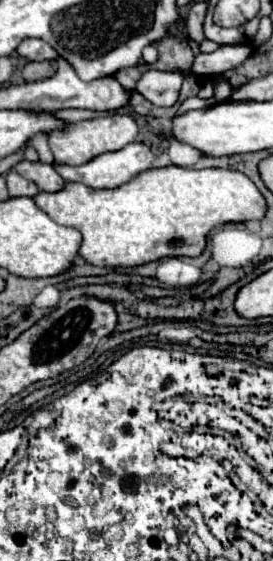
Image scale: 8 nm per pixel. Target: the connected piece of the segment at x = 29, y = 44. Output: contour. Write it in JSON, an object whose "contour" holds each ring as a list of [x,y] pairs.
{"contour":[[[27,38],[19,44],[17,52],[27,58],[27,60],[51,60],[51,58],[57,58],[57,52],[43,40],[37,40],[37,38]]]}

